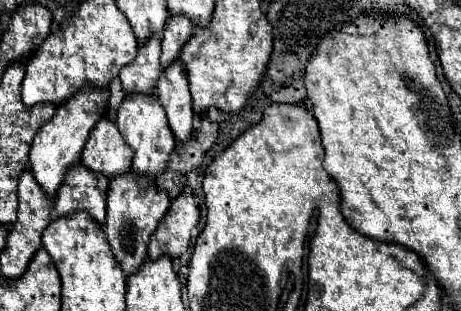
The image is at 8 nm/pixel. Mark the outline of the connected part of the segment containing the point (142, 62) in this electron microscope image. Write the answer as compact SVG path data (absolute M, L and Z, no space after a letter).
M150 38L144 46L138 48L138 56L132 64L120 70L120 82L126 96L144 94L152 96L162 74L160 68L160 40Z

